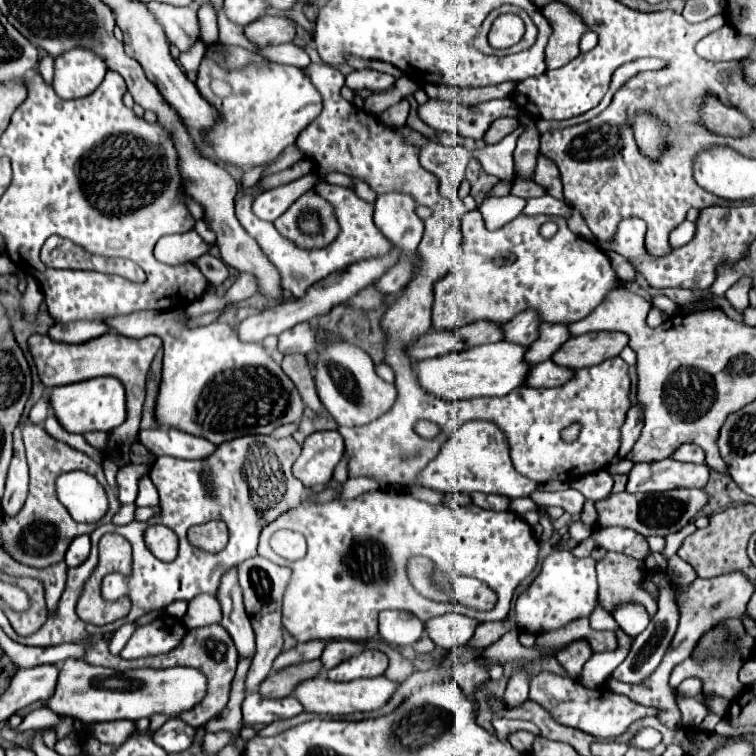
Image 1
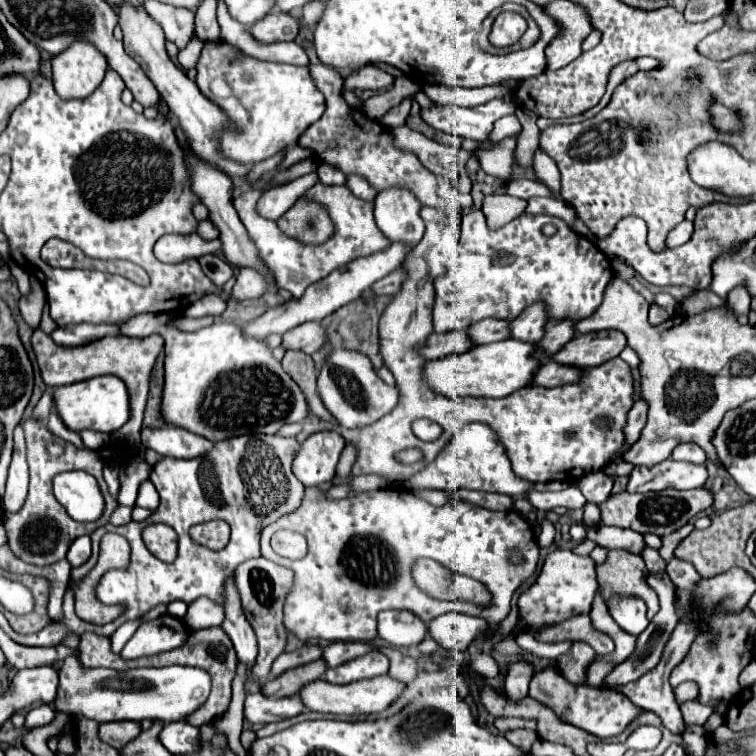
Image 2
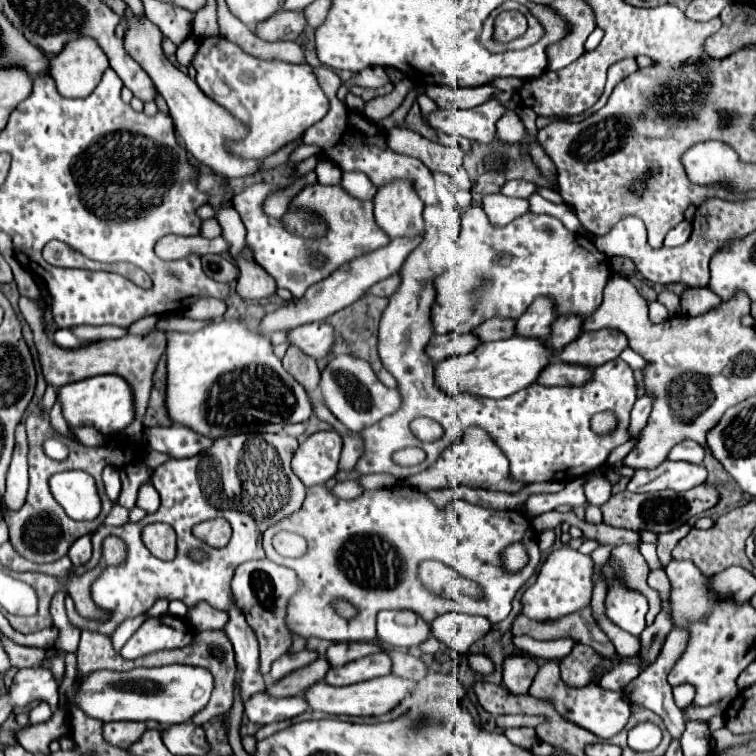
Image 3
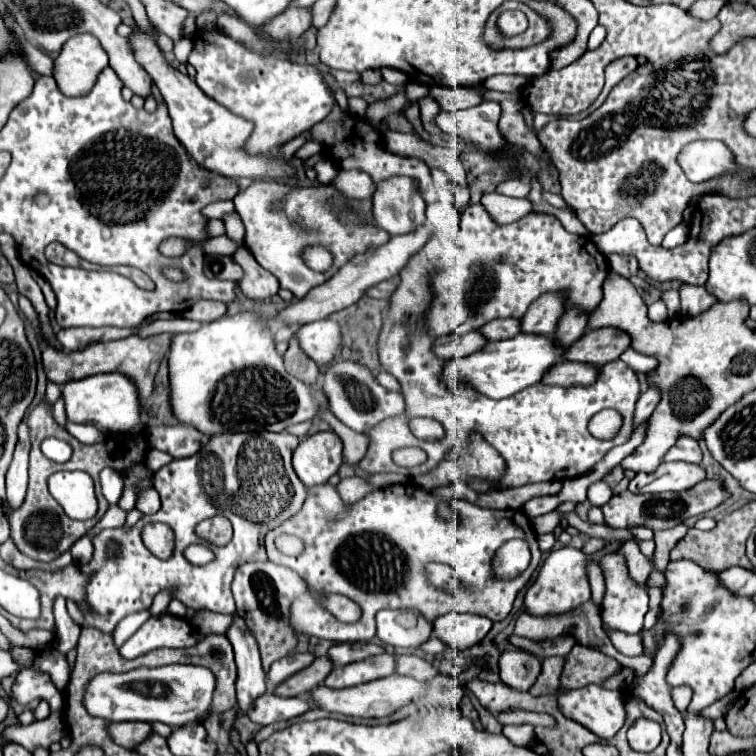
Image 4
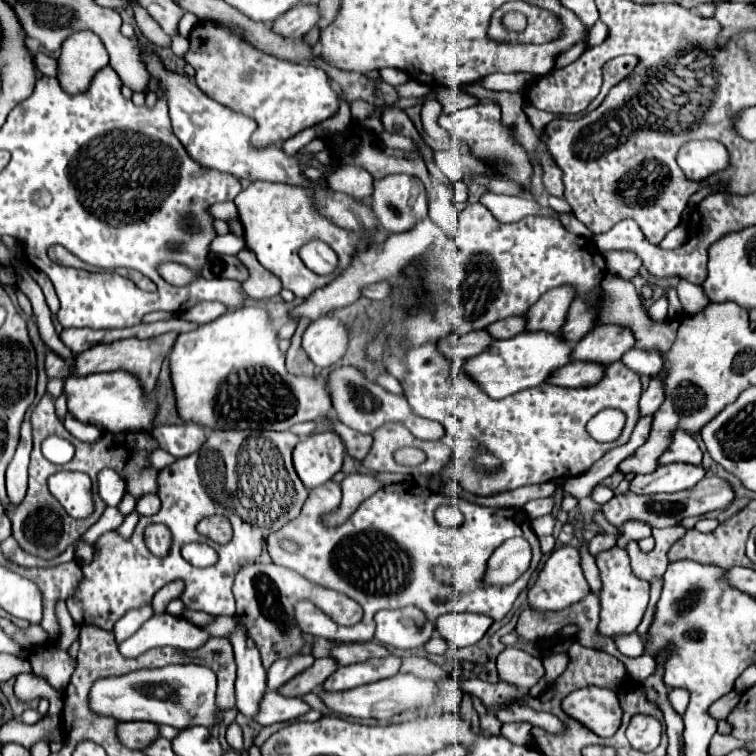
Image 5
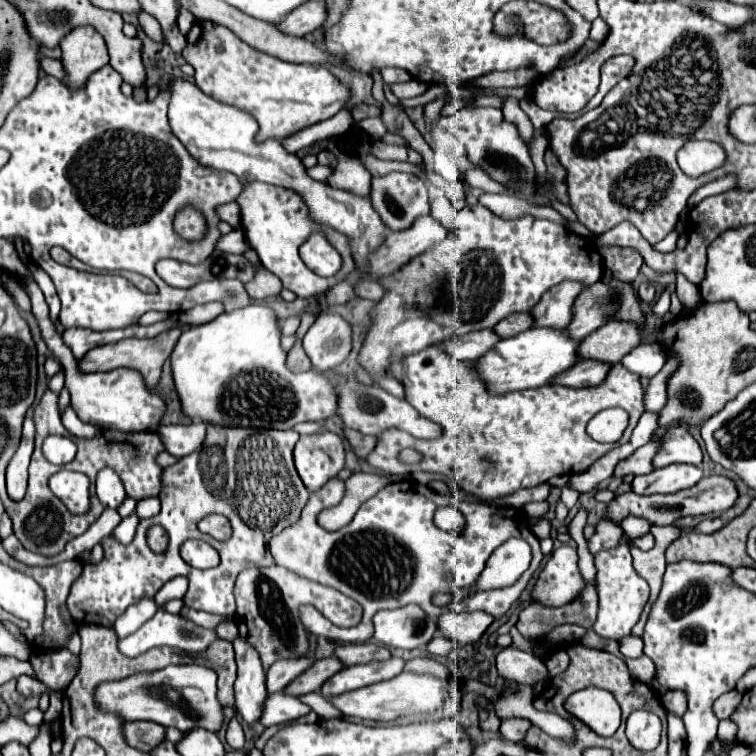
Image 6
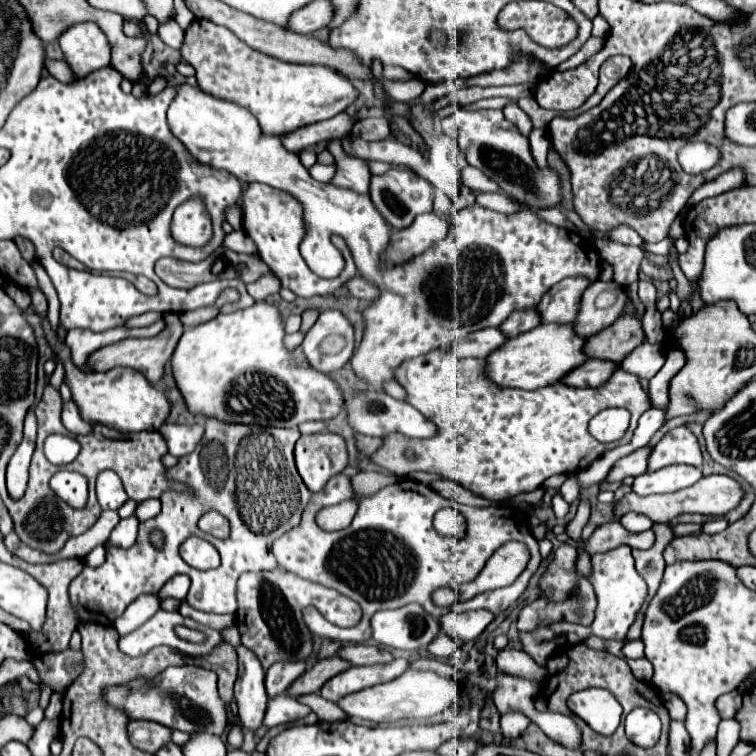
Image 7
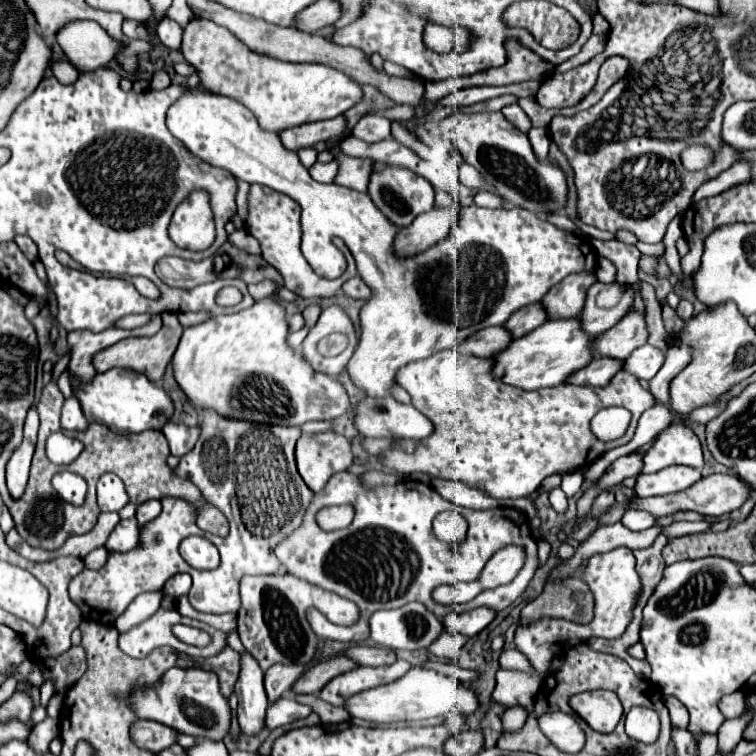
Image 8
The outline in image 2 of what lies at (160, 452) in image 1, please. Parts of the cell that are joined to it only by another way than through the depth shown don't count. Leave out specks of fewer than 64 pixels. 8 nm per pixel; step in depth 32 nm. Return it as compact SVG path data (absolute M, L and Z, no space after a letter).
M156 428L156 430L142 430L142 444L160 456L172 458L198 458L212 450L212 442L190 434L182 428Z

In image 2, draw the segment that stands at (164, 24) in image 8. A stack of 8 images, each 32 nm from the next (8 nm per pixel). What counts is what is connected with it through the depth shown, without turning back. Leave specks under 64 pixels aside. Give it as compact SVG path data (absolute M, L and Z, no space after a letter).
M200 38L192 40L192 44L188 44L188 48L180 50L180 54L178 54L178 62L180 62L180 66L186 68L186 70L196 68L196 62L198 62L198 58L200 58L202 48L204 48L204 42L202 42Z

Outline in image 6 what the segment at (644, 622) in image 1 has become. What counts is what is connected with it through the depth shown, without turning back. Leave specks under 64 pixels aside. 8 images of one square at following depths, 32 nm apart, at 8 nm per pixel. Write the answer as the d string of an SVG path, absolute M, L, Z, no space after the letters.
M616 546L604 552L598 552L594 556L598 574L596 574L596 590L600 596L600 610L598 610L598 620L594 624L594 630L602 638L612 638L620 640L632 632L636 622L640 620L640 614L648 602L648 582L640 576L636 576L632 568L632 556L628 552L628 546Z

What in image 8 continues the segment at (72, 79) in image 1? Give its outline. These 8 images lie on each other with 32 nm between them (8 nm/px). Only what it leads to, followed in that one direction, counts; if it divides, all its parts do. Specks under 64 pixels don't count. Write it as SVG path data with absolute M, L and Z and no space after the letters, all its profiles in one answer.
M88 20L66 24L56 34L56 42L64 50L70 64L80 72L90 72L106 66L120 50L116 40L106 36L106 32L96 22Z

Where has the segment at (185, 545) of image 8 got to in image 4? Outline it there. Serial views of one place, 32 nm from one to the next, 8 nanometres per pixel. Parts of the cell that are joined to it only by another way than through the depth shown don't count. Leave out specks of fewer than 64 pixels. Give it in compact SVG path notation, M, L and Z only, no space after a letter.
M188 546L186 552L184 552L184 556L186 556L192 564L206 564L206 562L210 562L210 560L214 558L212 552L210 552L206 546Z

